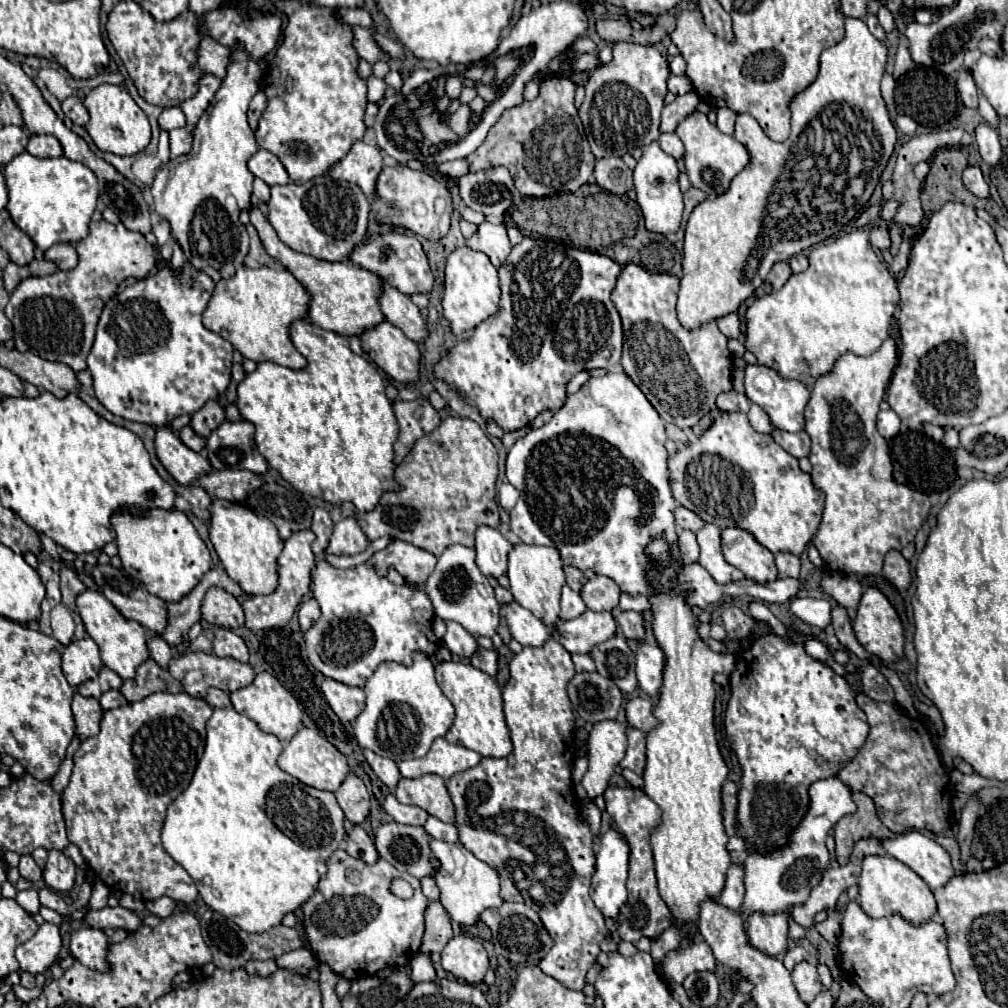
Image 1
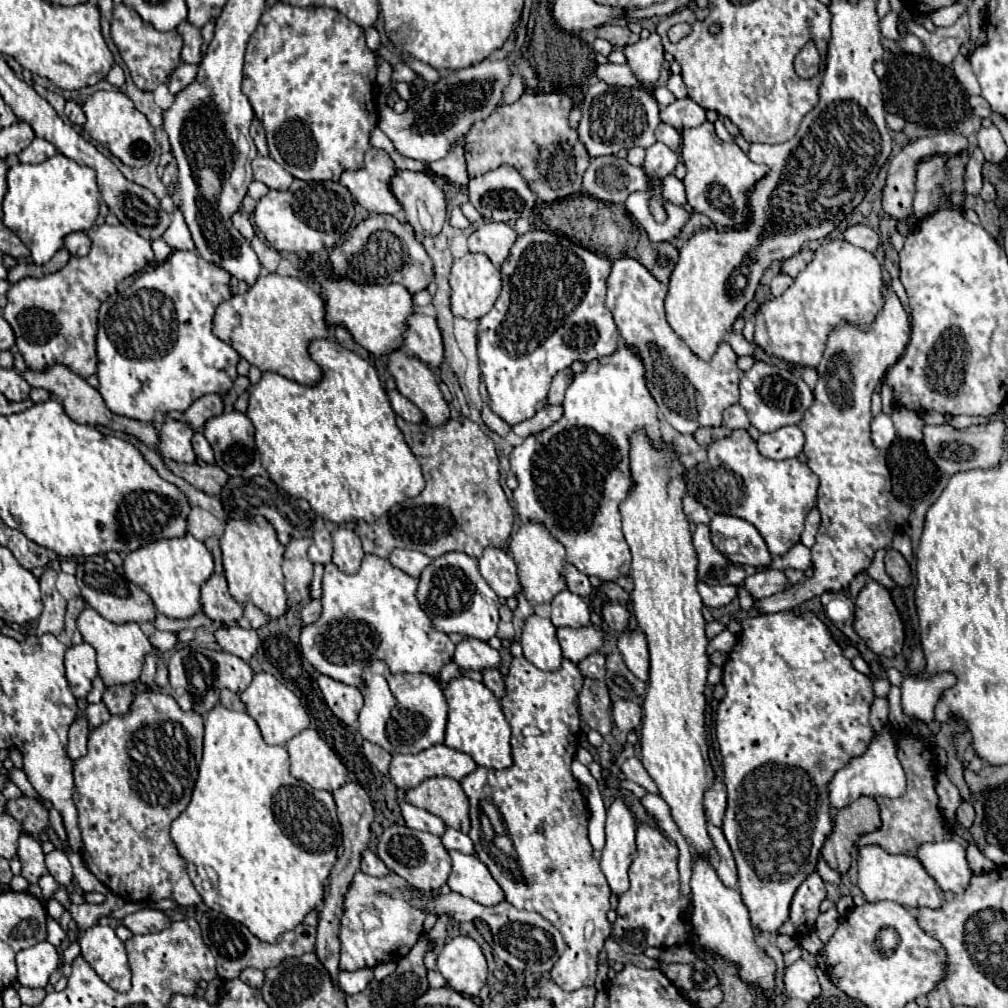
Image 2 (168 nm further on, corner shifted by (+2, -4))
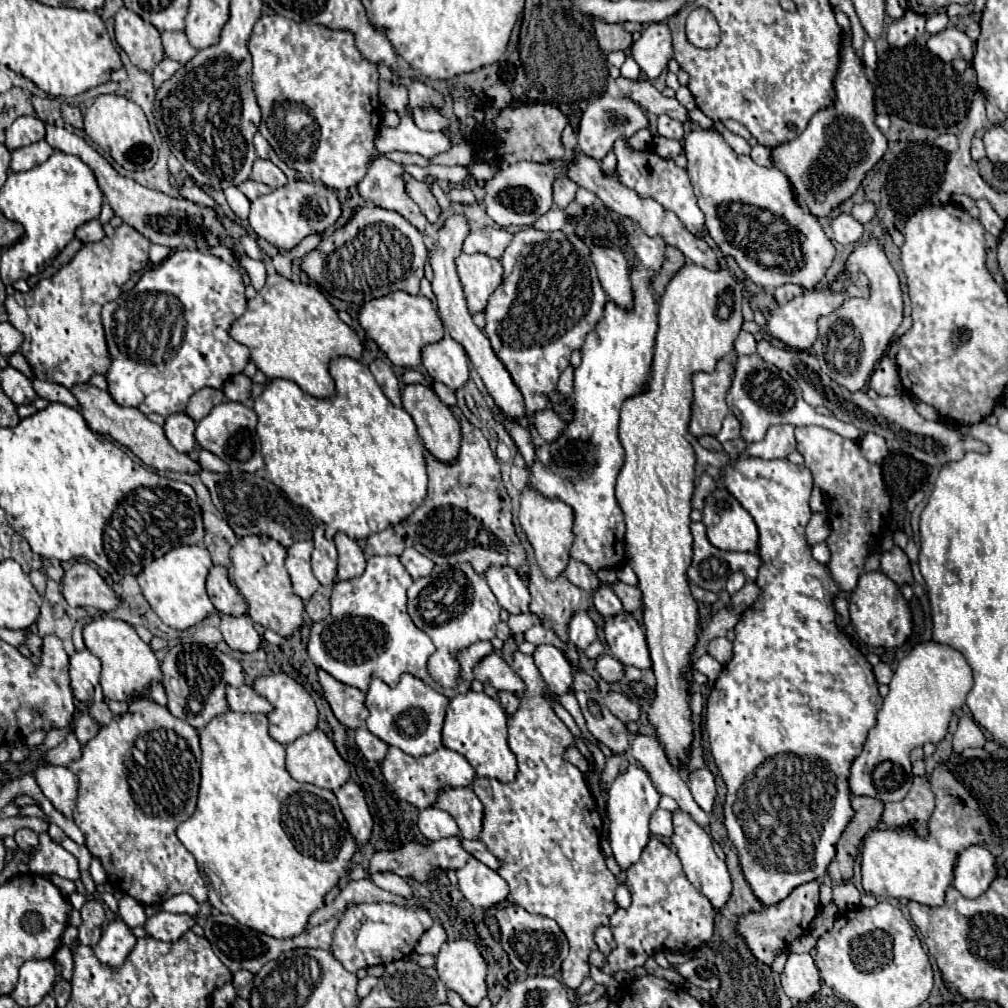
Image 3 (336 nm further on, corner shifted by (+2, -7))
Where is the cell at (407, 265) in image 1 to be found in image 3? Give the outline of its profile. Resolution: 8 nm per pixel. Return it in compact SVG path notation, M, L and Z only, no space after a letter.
M362 207L342 229L324 237L322 243L304 257L302 269L330 295L348 303L364 303L392 291L418 295L426 261L428 251L420 231L402 215L380 207Z

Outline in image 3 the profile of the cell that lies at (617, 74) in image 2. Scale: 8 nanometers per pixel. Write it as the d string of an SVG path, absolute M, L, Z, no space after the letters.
M620 75L616 79L616 85L620 87L624 97L630 97L632 101L642 105L650 113L668 115L668 117L678 119L682 123L688 121L688 115L686 115L688 111L676 99L664 97L648 79L626 79L626 77Z

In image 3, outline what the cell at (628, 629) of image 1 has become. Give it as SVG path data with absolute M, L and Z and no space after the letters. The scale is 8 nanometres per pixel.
M600 585L594 591L594 607L602 617L612 617L612 615L618 615L620 611L624 611L620 599L614 595L610 585Z

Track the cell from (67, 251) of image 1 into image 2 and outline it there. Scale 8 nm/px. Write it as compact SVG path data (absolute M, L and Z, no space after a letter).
M72 232L64 240L64 248L68 248L68 252L72 256L86 256L90 246L92 246L92 242L86 232Z

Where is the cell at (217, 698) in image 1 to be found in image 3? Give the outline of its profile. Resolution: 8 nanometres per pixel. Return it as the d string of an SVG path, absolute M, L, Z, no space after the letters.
M244 683L242 687L228 687L226 689L228 707L232 711L254 711L254 713L270 713L272 705L254 693L250 683Z

